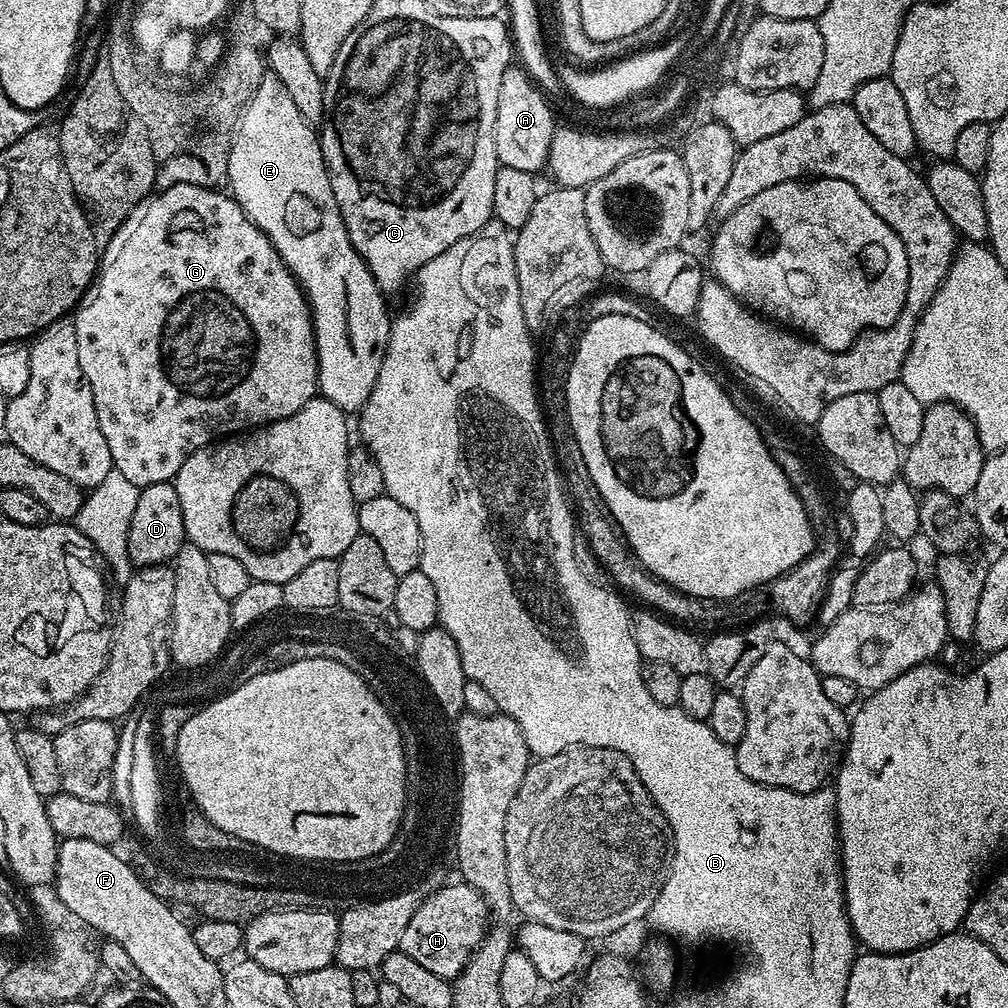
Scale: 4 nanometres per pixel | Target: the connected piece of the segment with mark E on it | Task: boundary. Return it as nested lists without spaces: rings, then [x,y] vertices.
[[[273,74],[264,75],[240,120],[229,152],[228,184],[231,195],[264,231],[266,238],[270,238],[276,253],[308,297],[308,306],[312,309],[312,329],[316,335],[319,395],[334,402],[334,406],[341,408],[345,414],[359,413],[370,398],[370,390],[374,390],[374,382],[378,382],[378,370],[382,370],[393,317],[388,316],[385,293],[381,292],[374,274],[370,274],[366,262],[350,242],[350,234],[342,222],[342,214],[330,186],[317,129],[302,118],[298,106],[294,106],[294,98],[290,98],[286,86]]]

